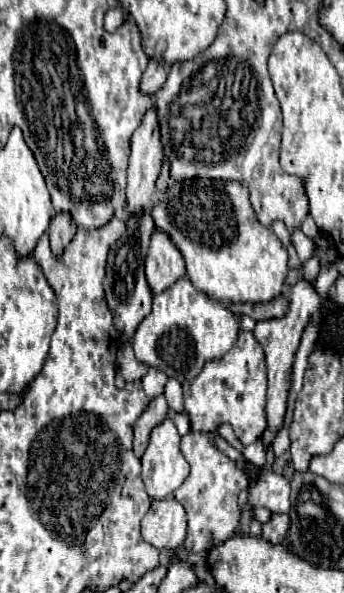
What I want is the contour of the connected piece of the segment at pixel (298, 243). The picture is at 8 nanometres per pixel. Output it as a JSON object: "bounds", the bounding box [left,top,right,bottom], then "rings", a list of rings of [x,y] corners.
{"bounds":[291,230,313,262],"rings":[[[295,230],[295,232],[291,234],[291,240],[293,240],[295,248],[297,248],[299,260],[301,260],[301,262],[307,262],[307,260],[313,256],[313,242],[311,242],[311,238],[307,238],[301,230]]]}

